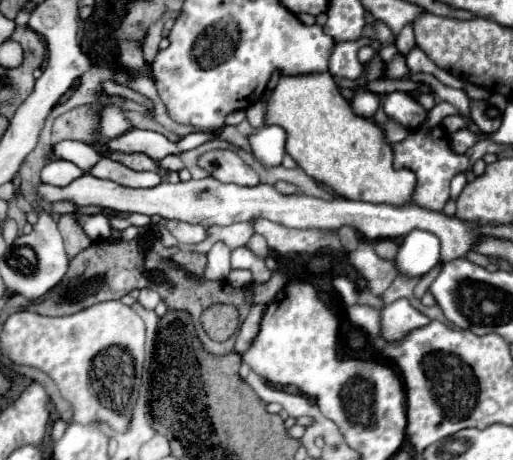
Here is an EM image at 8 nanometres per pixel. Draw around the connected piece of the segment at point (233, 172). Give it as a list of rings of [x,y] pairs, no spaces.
[[[233,149],[207,151],[199,155],[197,165],[223,183],[249,185],[249,187],[259,183],[259,175]]]

